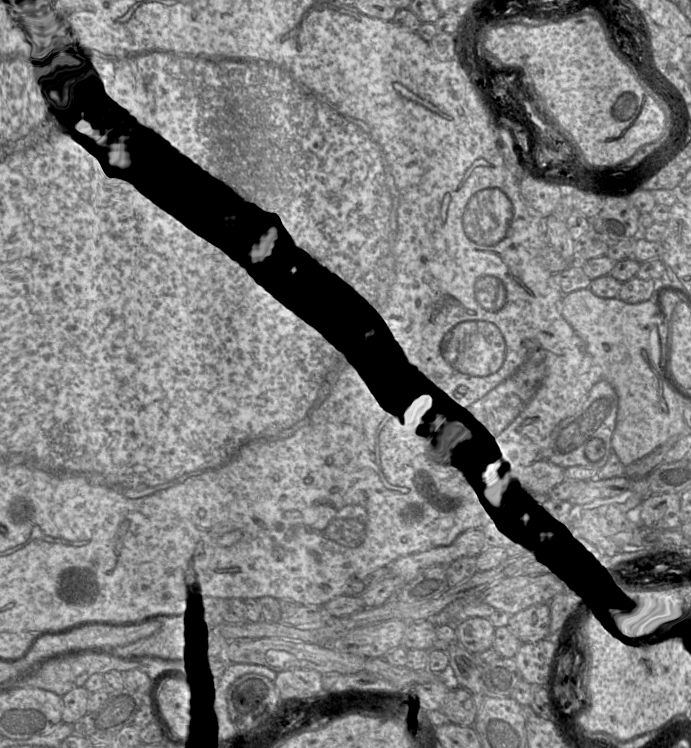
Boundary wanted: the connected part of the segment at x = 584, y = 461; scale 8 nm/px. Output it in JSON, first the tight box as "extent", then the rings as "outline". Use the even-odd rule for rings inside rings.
{"extent":[542,380,618,468],"outline":[[[600,380],[592,387],[581,408],[574,415],[562,420],[553,430],[542,458],[563,468],[604,467],[613,451],[612,437],[616,428],[617,412],[618,396],[615,389],[606,380]]]}

